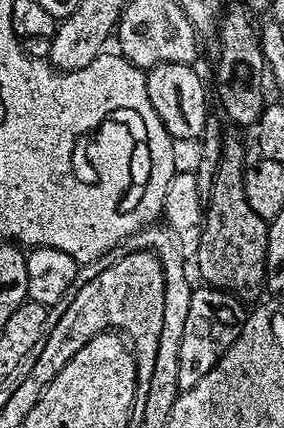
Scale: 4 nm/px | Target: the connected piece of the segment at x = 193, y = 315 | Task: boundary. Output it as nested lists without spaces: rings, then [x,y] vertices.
[[[201,284],[190,295],[190,311],[186,315],[186,331],[182,331],[182,347],[178,347],[178,387],[183,391],[194,387],[198,379],[210,375],[218,359],[238,339],[246,316],[245,302],[235,293]]]

